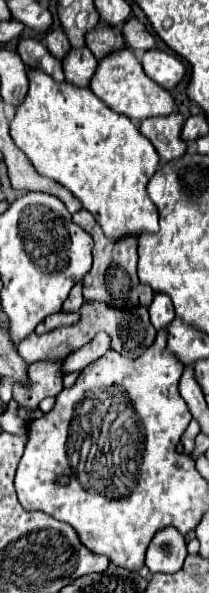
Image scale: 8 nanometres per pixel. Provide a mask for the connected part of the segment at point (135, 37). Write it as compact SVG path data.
M130 18L126 24L124 24L124 40L126 44L136 50L136 52L146 52L146 50L152 50L156 48L156 42L154 42L154 36L146 30L146 26L142 22L138 22L138 18Z

